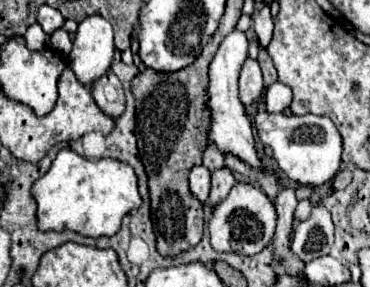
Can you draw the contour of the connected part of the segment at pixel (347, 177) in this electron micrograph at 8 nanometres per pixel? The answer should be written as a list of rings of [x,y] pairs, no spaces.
[[[344,168],[344,170],[340,170],[340,172],[336,174],[336,178],[332,180],[332,186],[334,186],[336,190],[340,190],[340,188],[346,188],[350,182],[352,182],[352,172],[350,172],[350,168]]]

